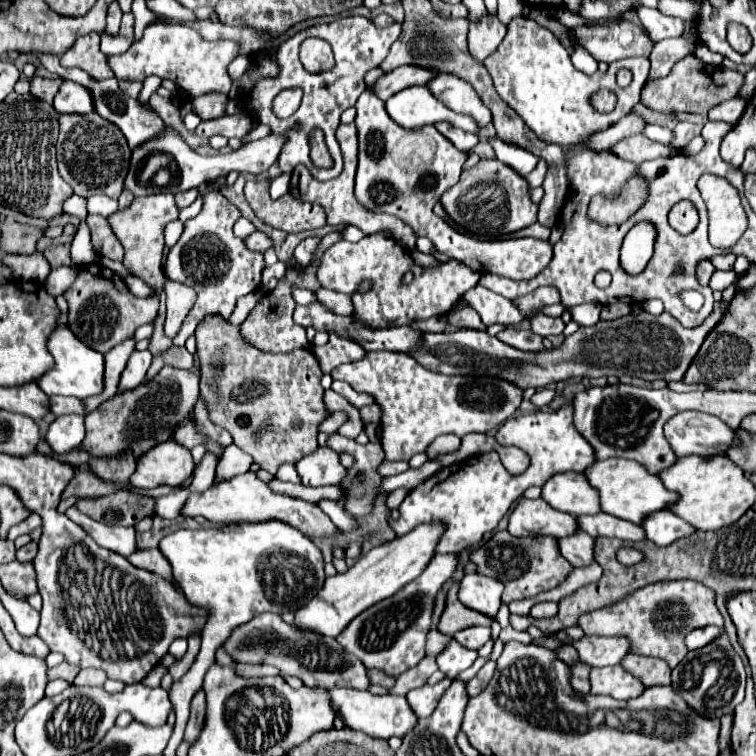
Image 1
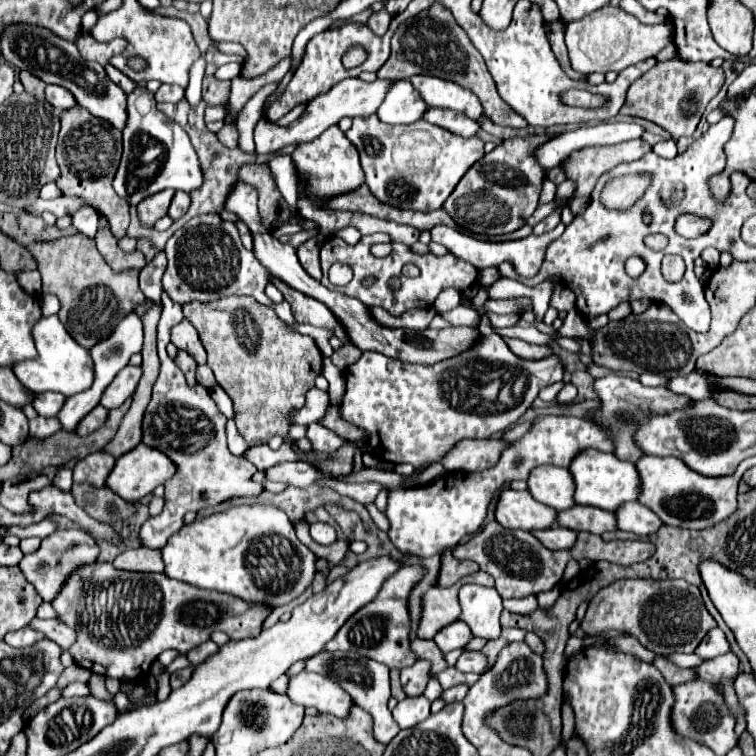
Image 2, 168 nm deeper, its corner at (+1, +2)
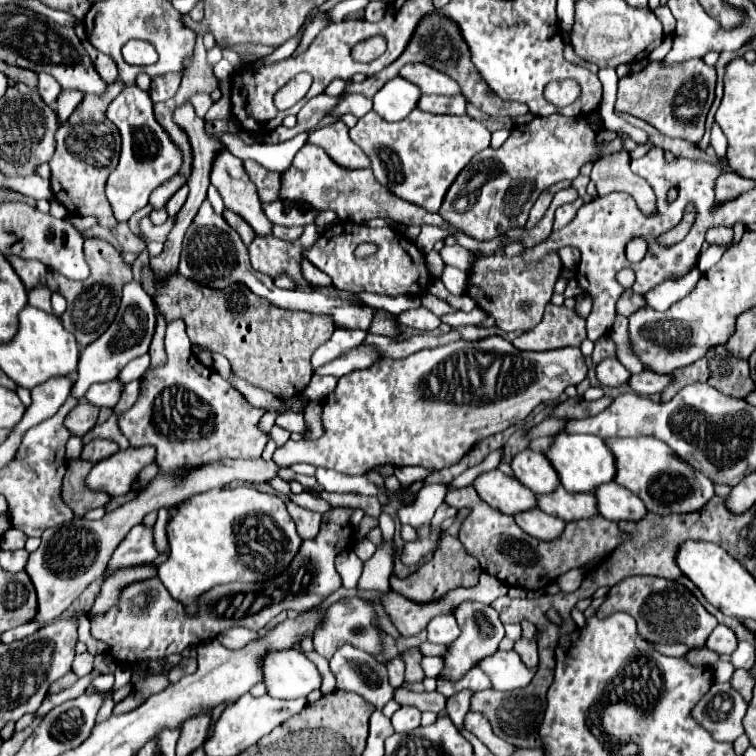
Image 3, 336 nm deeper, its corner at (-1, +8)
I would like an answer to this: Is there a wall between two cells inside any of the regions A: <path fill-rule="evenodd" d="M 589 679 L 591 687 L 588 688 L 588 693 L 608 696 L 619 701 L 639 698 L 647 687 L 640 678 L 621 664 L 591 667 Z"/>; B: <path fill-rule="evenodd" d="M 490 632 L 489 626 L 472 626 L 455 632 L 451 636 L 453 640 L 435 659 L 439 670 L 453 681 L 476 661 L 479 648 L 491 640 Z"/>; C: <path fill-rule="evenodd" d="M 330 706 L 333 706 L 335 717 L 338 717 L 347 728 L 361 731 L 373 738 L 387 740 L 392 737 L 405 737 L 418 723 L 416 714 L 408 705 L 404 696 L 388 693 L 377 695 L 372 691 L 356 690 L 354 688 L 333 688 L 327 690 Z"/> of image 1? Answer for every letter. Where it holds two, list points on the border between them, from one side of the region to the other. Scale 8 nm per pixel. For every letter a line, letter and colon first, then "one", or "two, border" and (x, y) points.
A: one
B: two, border (453, 638), (461, 645), (476, 651)
C: one

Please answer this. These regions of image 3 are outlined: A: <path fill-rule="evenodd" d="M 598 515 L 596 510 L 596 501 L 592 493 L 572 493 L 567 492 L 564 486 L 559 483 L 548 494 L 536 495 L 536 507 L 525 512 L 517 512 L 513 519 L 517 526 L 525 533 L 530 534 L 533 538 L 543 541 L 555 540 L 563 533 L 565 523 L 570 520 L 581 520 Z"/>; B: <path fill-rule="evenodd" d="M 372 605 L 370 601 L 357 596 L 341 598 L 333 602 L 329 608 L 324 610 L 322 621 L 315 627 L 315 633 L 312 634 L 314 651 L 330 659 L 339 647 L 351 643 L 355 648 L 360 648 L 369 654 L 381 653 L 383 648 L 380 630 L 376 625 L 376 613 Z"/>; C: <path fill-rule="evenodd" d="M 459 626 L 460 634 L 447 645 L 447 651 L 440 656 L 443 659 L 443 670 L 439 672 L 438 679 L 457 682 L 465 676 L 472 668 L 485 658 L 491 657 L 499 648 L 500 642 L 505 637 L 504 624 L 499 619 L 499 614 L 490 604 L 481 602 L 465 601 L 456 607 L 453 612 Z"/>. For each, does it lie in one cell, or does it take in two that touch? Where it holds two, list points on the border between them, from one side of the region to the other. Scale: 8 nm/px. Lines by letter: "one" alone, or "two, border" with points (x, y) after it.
A: two, border (536, 507), (547, 514), (560, 517), (566, 522)
B: one
C: one

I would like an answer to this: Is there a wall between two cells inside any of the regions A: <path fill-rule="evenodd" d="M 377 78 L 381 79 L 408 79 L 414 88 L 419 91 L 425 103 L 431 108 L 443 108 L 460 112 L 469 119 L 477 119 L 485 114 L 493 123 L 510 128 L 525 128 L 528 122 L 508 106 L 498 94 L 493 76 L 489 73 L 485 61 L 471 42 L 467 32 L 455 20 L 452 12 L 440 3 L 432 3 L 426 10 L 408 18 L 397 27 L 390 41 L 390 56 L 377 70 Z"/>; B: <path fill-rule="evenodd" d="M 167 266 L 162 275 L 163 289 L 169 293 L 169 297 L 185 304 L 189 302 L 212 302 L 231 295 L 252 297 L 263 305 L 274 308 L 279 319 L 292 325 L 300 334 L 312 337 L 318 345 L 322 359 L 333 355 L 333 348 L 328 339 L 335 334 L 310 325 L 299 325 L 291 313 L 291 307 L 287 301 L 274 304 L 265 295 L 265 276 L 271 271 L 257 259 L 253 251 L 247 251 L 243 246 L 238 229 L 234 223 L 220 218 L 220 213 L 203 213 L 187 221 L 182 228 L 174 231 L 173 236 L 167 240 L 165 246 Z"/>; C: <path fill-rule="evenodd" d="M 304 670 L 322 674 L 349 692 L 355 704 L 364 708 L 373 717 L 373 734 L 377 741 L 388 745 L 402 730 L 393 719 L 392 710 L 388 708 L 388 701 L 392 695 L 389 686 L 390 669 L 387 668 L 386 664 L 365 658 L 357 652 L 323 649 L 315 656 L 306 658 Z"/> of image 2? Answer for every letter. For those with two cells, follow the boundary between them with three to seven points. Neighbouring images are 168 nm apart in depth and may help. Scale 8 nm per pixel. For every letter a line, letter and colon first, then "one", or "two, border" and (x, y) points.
A: two, border (408, 79), (413, 74), (430, 74), (454, 81), (467, 87), (478, 98), (484, 113)
B: one
C: one

